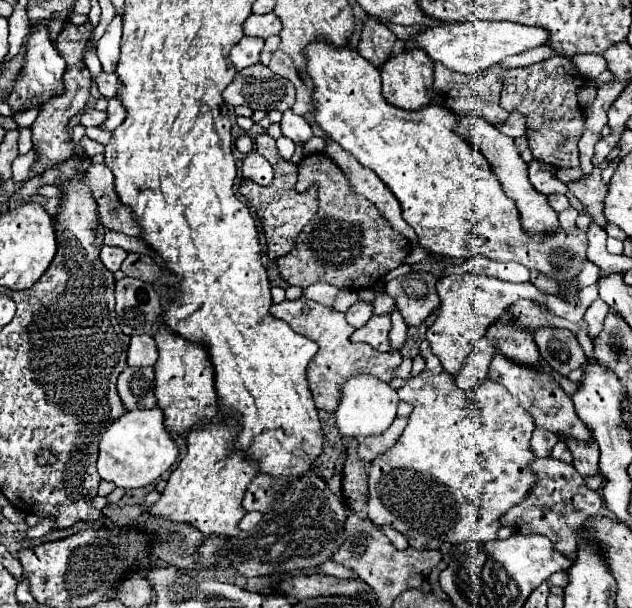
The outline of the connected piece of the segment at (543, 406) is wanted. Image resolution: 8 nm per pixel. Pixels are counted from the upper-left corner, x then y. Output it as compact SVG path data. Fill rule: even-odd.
M496 354L492 364L490 364L488 378L494 380L494 382L500 382L512 396L518 398L520 406L524 406L524 410L528 410L528 414L534 418L536 428L546 428L546 430L552 430L558 436L566 434L566 436L580 438L580 440L590 440L592 438L592 432L576 416L574 406L572 406L572 398L560 388L560 384L548 372L534 372L534 370L522 368L522 366L514 364L512 360Z

